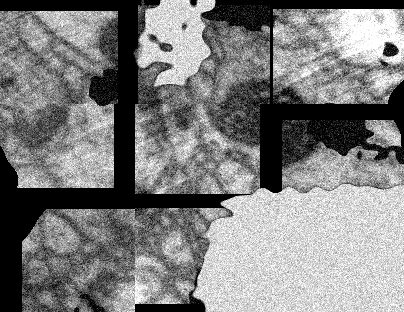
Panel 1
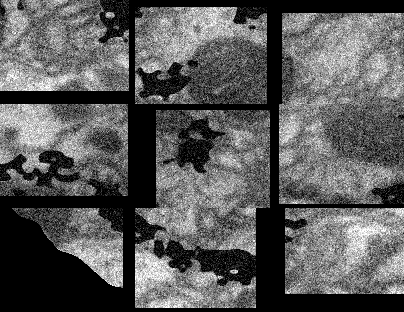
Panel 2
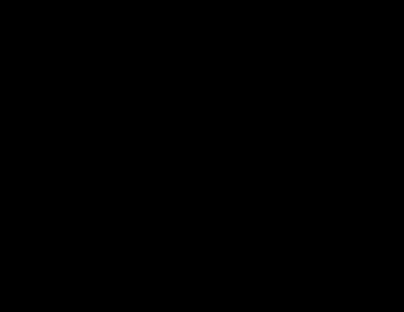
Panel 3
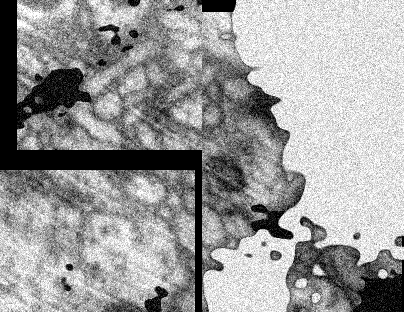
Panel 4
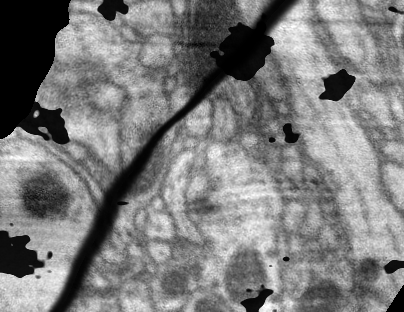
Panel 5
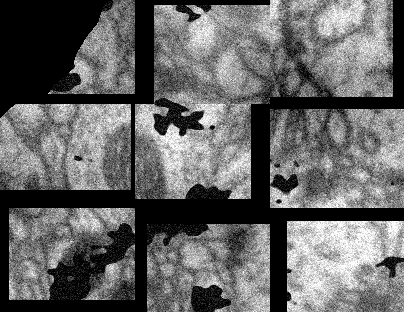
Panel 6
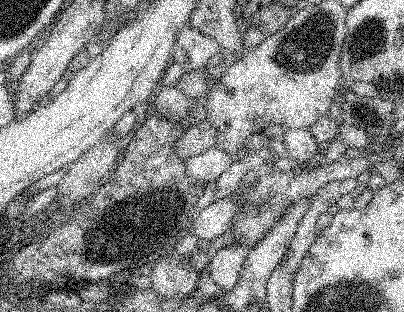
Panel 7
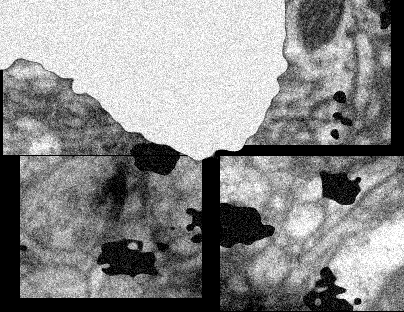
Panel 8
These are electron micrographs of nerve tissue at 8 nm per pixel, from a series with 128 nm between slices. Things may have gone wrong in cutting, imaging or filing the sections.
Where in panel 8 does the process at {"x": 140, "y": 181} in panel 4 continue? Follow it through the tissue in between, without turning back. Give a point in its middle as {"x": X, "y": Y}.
{"x": 304, "y": 218}

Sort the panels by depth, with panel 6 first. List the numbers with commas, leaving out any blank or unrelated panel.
6, 1, 2, 5, 7, 8, 4

